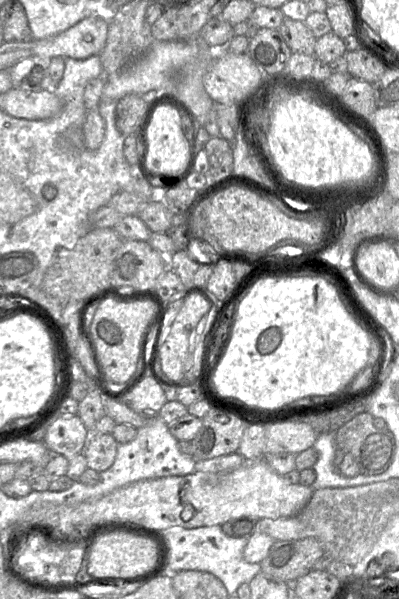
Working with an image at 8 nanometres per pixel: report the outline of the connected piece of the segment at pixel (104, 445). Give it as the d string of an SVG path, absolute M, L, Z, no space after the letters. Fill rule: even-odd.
M89 431L89 438L83 449L88 468L99 473L110 468L116 458L118 443L112 434Z

